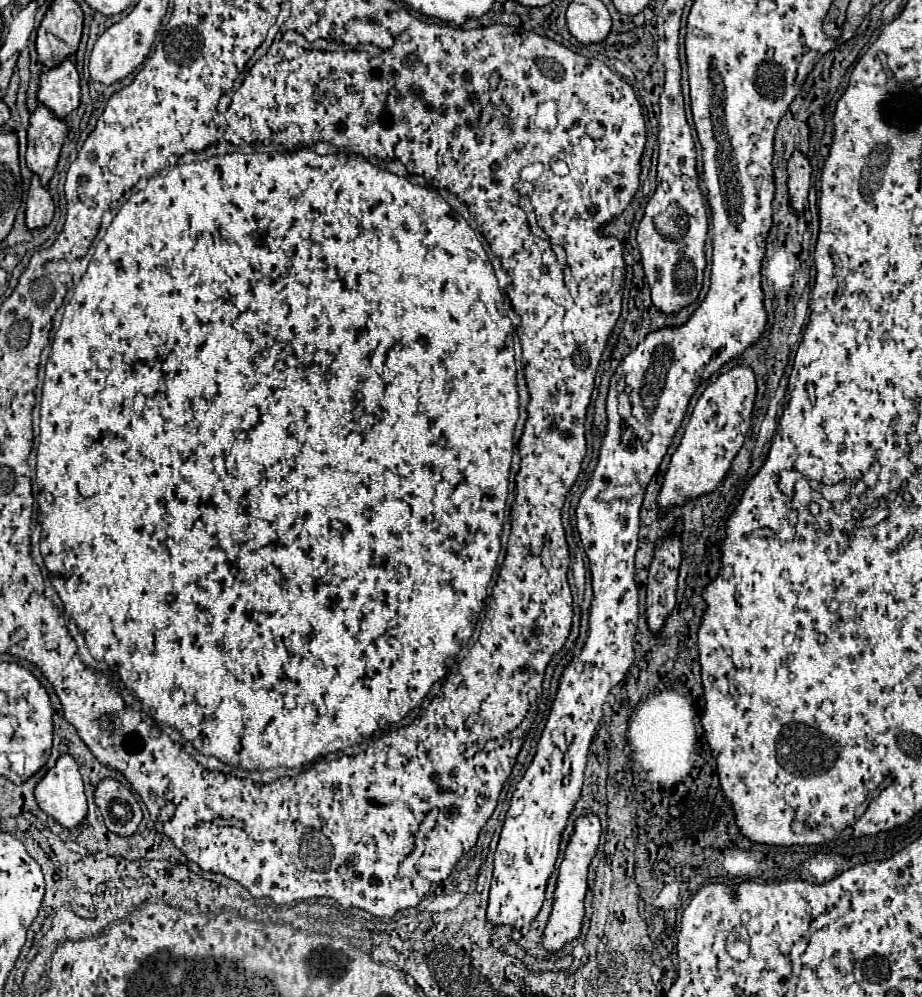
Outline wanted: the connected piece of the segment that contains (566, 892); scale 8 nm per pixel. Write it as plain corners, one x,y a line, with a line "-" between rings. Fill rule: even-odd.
580,815
574,821
574,833
566,845
564,851
564,861
558,869
558,883
556,883
556,891
554,891
554,903
552,903
552,913
548,917
544,935
542,935
542,947
548,953
558,953
566,943
570,943
572,939
576,939
582,931
582,921
586,915
584,909
584,897
588,891
588,865
592,861
592,857
598,851
598,843
600,843
600,819
598,815

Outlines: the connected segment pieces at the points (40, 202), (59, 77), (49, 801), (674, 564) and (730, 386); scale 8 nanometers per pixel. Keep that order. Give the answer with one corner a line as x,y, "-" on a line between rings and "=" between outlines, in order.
34,175
30,189
28,189
28,205
26,205
26,225
30,229
44,227
52,221
54,215
54,201
48,189
40,183
40,179
=
72,59
40,75
38,101
50,107
60,119
70,115
80,103
80,77
=
70,755
58,757
56,765
36,787
38,807
54,817
62,827
76,827
86,817
84,781
76,761
=
678,521
674,537
662,541
654,553
648,583
646,583
646,617
652,633
660,633
666,617
676,607
676,587
678,587
678,569
680,569
680,531
682,523
=
738,365
732,371
720,375
712,385
706,387
698,399
684,437
674,451
668,471
664,473
664,483
658,493
660,513
666,513
674,505
684,505
690,499
712,493
718,483
726,477
732,459
744,445
746,433
750,429
752,409
756,397
756,381
750,367

